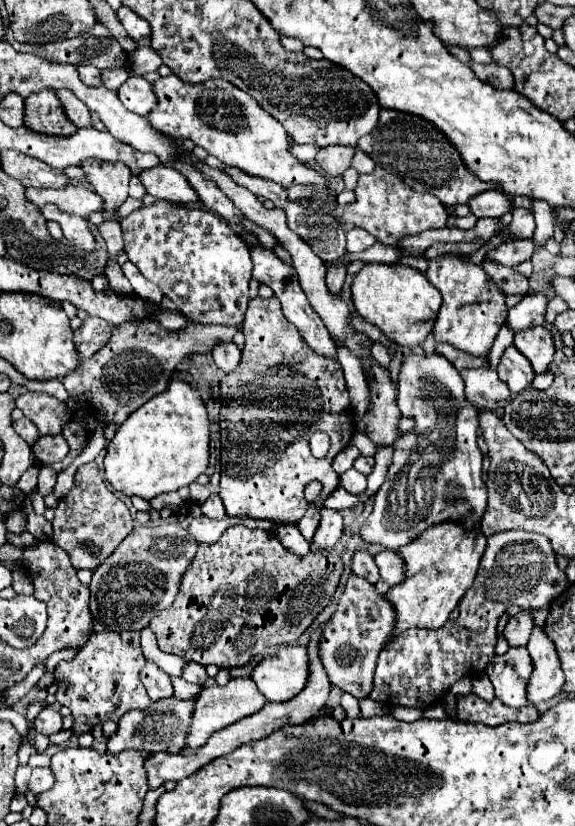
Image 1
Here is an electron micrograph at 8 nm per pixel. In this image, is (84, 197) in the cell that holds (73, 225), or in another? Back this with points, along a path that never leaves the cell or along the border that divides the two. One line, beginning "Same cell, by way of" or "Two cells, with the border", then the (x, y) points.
Two cells, with the border (39, 208), (53, 204), (63, 209), (63, 211), (67, 211), (67, 213), (88, 218)

